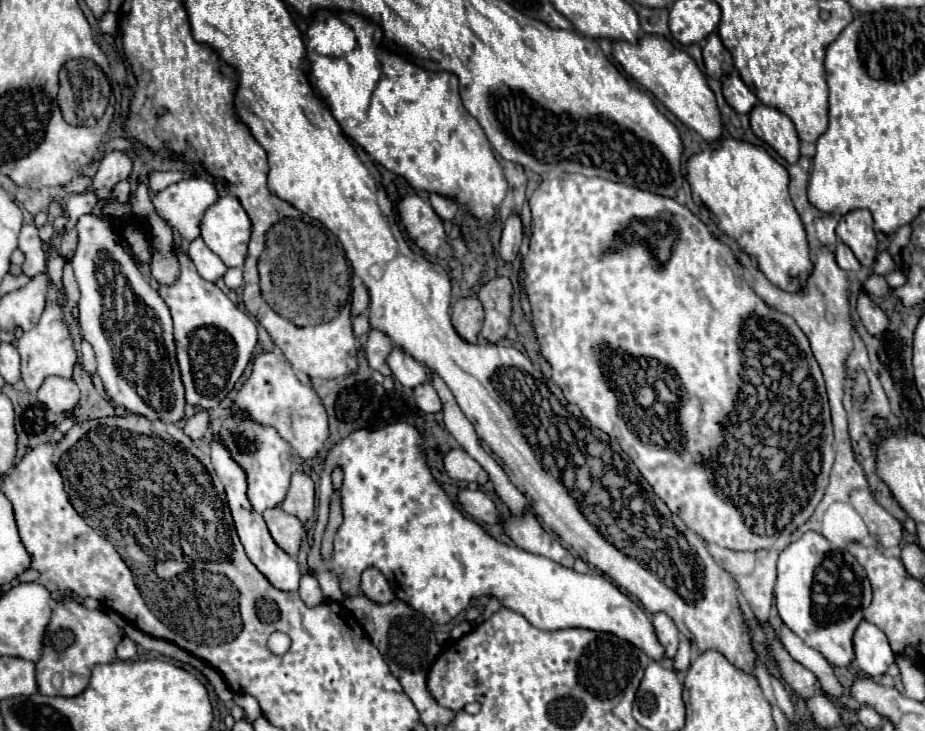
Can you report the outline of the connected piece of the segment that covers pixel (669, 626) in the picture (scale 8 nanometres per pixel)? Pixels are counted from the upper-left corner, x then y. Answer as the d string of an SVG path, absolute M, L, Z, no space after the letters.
M663 612L653 616L653 628L657 634L657 640L661 642L661 646L665 648L665 658L673 660L677 646L679 646L679 630L673 624L673 620L669 616L665 616Z

